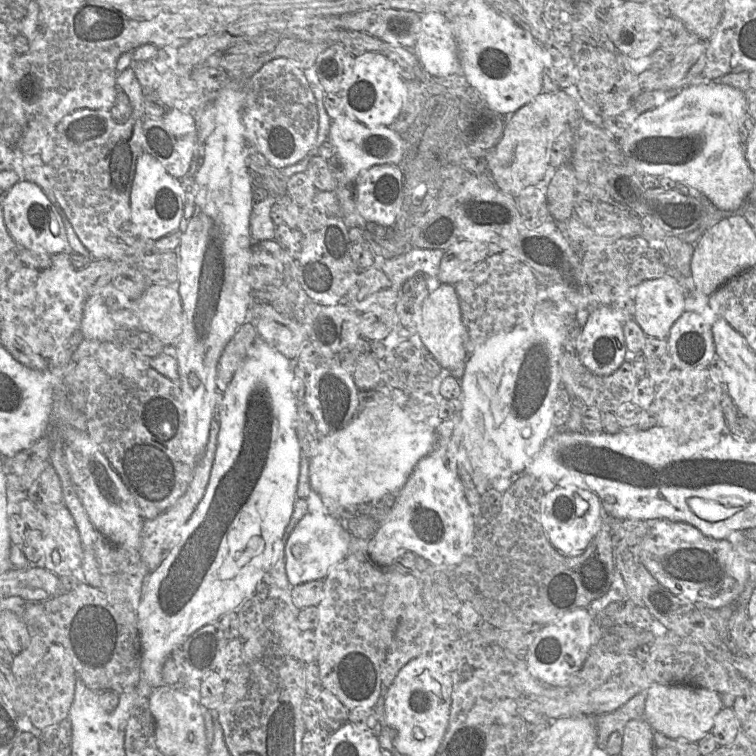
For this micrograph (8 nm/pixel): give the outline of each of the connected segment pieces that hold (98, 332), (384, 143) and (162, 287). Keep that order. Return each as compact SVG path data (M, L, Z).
M95 294L86 301L79 329L86 340L98 340L100 342L115 340L118 326L110 317L110 311L101 294Z
M341 115L331 120L328 140L335 147L343 165L342 179L338 180L335 191L341 208L340 216L348 228L357 226L363 228L363 224L367 221L356 212L353 185L363 171L374 165L400 165L406 151L405 139L389 126L368 127L346 115Z
M149 283L143 294L133 301L132 308L142 330L156 336L167 348L175 344L183 330L183 307L176 284Z

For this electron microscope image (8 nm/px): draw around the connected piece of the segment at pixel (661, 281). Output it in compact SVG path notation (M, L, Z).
M667 273L660 278L645 280L633 289L635 301L634 319L647 336L666 339L668 334L685 311L686 292L674 273Z

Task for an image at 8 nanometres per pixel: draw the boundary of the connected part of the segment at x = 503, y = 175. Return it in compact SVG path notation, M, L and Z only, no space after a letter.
M542 91L534 100L513 113L503 134L489 153L489 172L497 186L517 198L529 186L537 185L548 173L549 152L554 140L577 112L578 102L565 91Z

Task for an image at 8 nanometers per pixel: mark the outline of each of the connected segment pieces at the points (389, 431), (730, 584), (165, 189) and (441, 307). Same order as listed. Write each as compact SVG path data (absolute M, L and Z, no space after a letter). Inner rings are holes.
M404 406L371 407L357 413L349 425L326 437L321 437L317 453L309 459L311 490L322 499L330 514L338 508L364 504L381 498L387 493L398 493L416 464L427 456L437 442L433 422L416 422L406 413Z
M653 521L641 543L631 550L647 571L671 593L711 609L734 602L749 577L748 562L730 541L709 538L682 522Z
M143 152L136 163L135 177L130 193L130 221L139 239L159 240L176 232L184 213L184 192L179 178L167 173L150 154Z
M441 283L425 299L422 305L419 335L424 346L437 360L443 371L450 371L465 361L468 353L464 347L464 325L454 285Z

